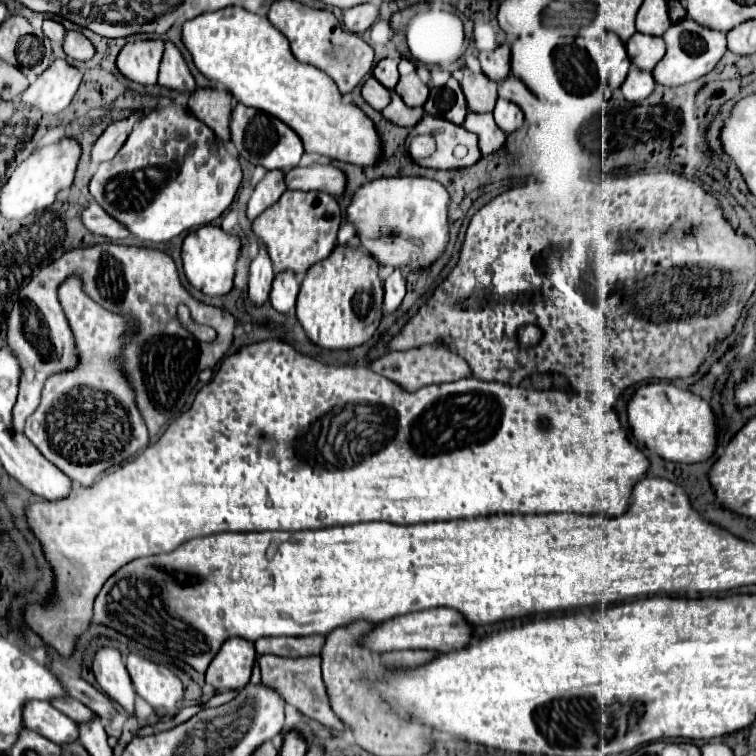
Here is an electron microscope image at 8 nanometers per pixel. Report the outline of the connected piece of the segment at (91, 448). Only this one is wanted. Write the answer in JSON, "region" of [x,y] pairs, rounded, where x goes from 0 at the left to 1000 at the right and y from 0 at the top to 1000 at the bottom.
{"region":[[[98,365],[90,368],[77,386],[79,402],[98,439],[106,481],[95,492],[63,500],[56,516],[56,532],[48,545],[37,550],[32,574],[56,603],[87,630],[108,643],[122,643],[127,630],[138,622],[190,595],[196,590],[196,569],[180,540],[172,508],[161,500],[161,492],[153,489],[153,479],[148,479],[161,458],[159,442],[167,439],[169,429],[161,418],[148,415],[119,397]]]}

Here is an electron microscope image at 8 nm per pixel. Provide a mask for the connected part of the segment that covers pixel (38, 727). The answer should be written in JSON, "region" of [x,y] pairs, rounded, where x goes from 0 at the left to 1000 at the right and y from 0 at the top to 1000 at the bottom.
{"region":[[[37,929],[32,934],[32,960],[74,984],[103,981],[103,958],[63,929]]]}

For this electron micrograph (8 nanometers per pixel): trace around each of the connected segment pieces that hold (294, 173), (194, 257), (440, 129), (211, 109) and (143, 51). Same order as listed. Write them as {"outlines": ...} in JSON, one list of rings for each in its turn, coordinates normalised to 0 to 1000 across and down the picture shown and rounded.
{"outlines":[[[[413,217],[413,220],[392,220],[376,230],[376,241],[381,251],[423,251],[437,259],[450,259],[458,246],[458,235],[452,225],[439,217]]],[[[267,299],[251,307],[241,323],[241,354],[243,365],[259,384],[267,384],[272,392],[296,392],[307,384],[310,349],[315,344],[317,317],[312,312],[302,312],[288,299]]],[[[561,151],[561,156],[542,172],[540,183],[550,177],[571,177],[577,183],[579,196],[574,206],[553,214],[563,222],[577,222],[577,225],[616,222],[616,220],[624,220],[635,209],[630,177],[593,159],[582,159],[582,156],[571,156]]],[[[262,116],[249,132],[251,146],[283,172],[294,188],[304,188],[304,156],[307,156],[307,124],[283,116]]],[[[214,53],[172,56],[167,58],[153,79],[153,87],[164,103],[188,114],[204,114],[209,106],[209,87],[217,71]]]]}

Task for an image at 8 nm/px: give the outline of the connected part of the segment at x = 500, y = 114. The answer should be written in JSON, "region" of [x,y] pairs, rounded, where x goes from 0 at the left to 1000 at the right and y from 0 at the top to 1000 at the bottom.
{"region":[[[659,130],[656,143],[653,143],[653,159],[656,159],[661,172],[675,177],[675,175],[680,175],[680,172],[685,172],[690,167],[693,151],[680,135],[667,135],[664,130]]]}

